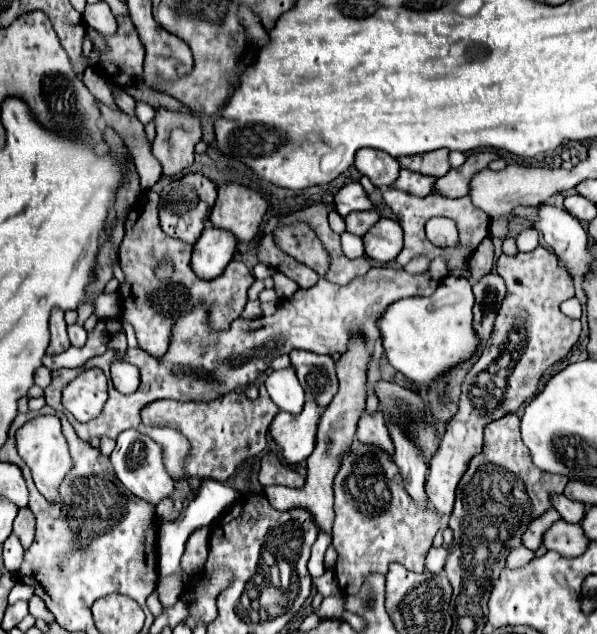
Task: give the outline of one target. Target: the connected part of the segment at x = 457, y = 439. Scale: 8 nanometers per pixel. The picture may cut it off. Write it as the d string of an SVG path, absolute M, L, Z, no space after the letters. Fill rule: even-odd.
M538 246L528 254L502 254L496 260L496 270L506 282L506 298L498 310L494 330L484 344L482 356L462 382L458 412L450 420L440 448L430 460L430 474L426 478L428 498L444 522L452 514L456 486L466 472L468 462L482 450L484 426L500 416L516 412L536 396L538 380L544 370L562 360L580 338L580 320L572 320L560 310L560 304L574 296L574 282L570 272L558 262L556 254L544 246ZM520 330L524 330L524 336L520 336ZM482 374L488 374L484 384L480 382ZM486 402L492 402L492 406Z

